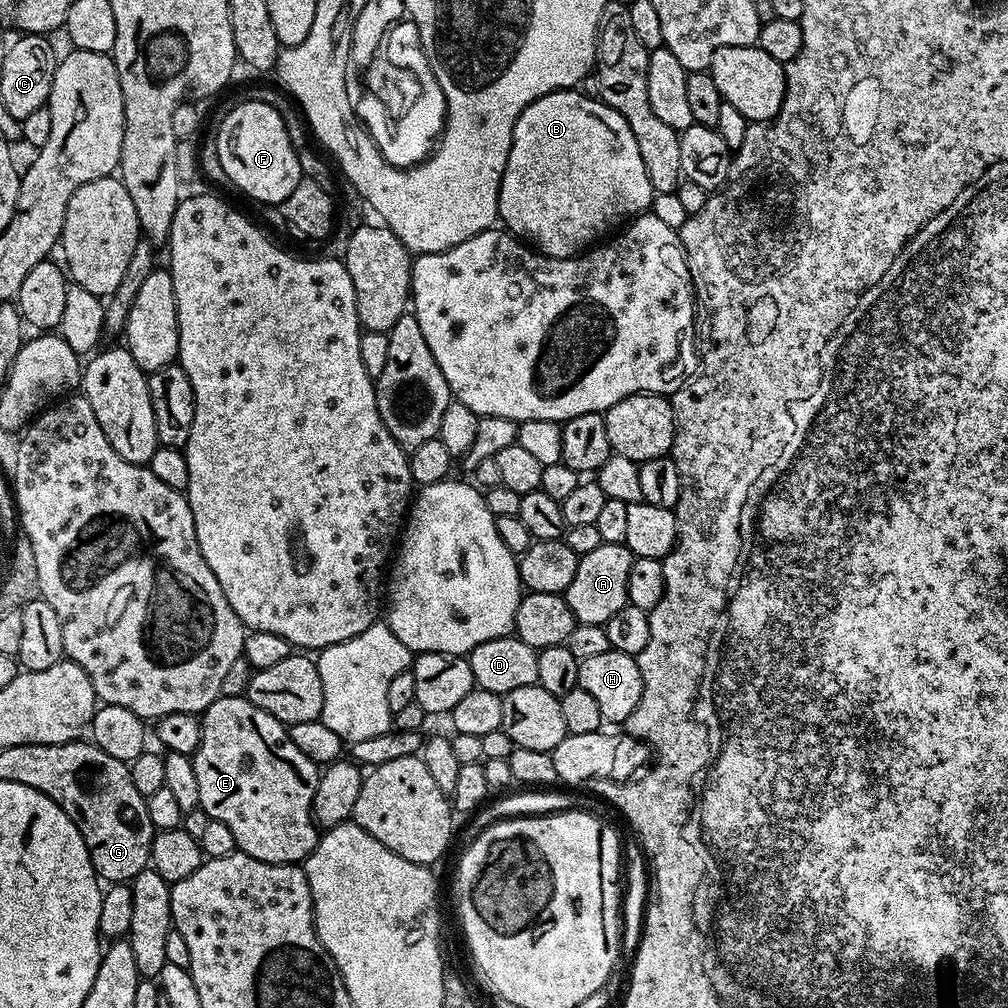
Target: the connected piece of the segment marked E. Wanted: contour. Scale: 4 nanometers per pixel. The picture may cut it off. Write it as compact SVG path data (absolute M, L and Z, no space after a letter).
M221 698L202 714L200 745L191 757L194 778L198 778L198 798L210 820L226 822L234 833L236 847L250 858L271 864L299 865L316 848L321 833L312 818L314 790L320 781L321 769L288 737L288 728L266 710L253 708L246 698Z

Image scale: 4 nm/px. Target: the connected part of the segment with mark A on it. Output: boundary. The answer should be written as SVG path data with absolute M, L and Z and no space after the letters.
M602 543L598 546L598 550L590 550L590 554L580 557L578 570L574 570L574 582L570 582L570 586L562 593L564 601L570 606L577 622L605 625L610 618L614 618L614 614L618 614L618 610L624 608L625 604L628 603L628 579L630 578L633 559L632 551L628 549L628 545L625 543Z

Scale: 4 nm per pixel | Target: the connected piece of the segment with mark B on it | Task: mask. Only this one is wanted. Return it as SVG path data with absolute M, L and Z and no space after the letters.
M580 90L551 92L534 102L530 102L530 106L526 106L526 110L522 110L522 114L518 114L518 122L514 122L512 145L510 146L510 154L506 158L506 170L502 174L500 193L498 194L498 220L513 236L535 246L546 256L563 258L583 253L589 246L603 241L609 233L619 229L625 222L647 213L651 209L648 207L651 206L652 199L654 199L650 174L646 174L646 162L642 162L638 142L634 142L634 130L630 130L626 118L622 118L622 114L618 114L618 110L614 110L609 104L605 104L603 100L595 95L592 96L583 96Z

